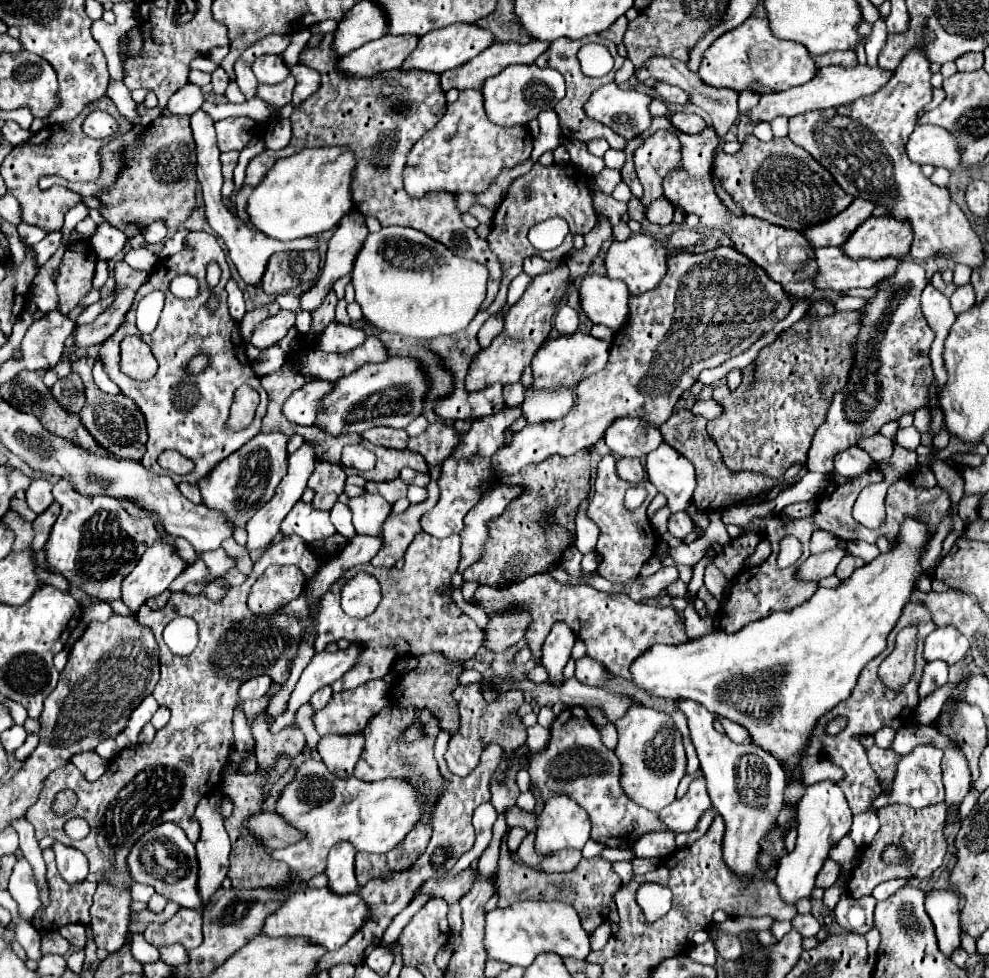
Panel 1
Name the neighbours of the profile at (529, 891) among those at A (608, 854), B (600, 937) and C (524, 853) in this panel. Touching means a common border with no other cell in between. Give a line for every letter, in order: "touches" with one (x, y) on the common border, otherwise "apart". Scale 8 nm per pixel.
A: touches (604, 859)
B: touches (599, 925)
C: touches (528, 865)

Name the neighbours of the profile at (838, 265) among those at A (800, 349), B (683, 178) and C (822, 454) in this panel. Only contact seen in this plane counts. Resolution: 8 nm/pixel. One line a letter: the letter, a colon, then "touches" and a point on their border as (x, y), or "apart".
A: apart
B: touches (817, 268)
C: touches (891, 274)

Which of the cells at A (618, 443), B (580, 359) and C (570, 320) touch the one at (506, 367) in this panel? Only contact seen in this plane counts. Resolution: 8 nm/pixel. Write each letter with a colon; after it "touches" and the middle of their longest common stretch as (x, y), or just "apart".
A: apart
B: touches (538, 350)
C: touches (553, 319)

